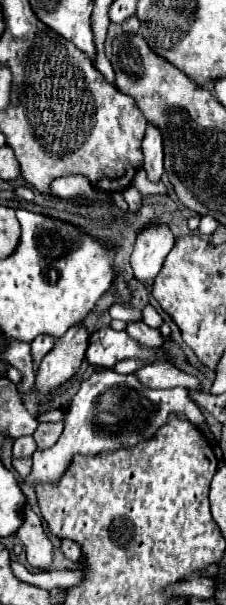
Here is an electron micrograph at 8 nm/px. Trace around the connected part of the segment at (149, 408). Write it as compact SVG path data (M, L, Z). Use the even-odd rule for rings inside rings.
M113 370L91 374L81 384L67 412L51 410L41 416L45 420L61 420L65 428L55 446L49 450L37 450L33 454L33 468L25 478L25 484L29 488L35 488L35 482L59 484L75 454L97 456L101 452L115 452L121 448L133 448L139 442L147 442L175 412L189 412L189 420L193 424L201 424L201 420L205 420L199 406L189 398L187 388L153 390L143 386L133 374L117 374Z

